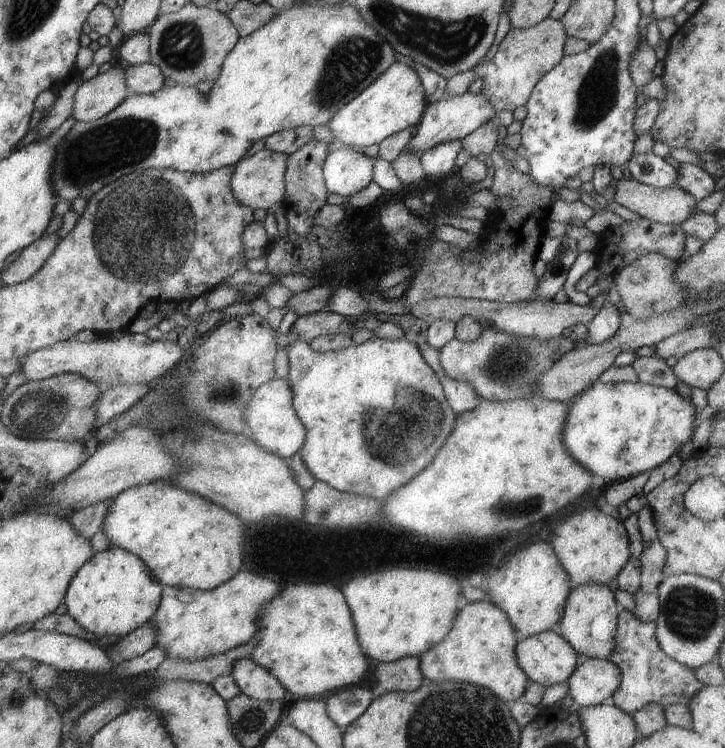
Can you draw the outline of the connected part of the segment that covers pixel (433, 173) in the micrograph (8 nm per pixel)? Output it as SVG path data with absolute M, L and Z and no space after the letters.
M461 140L440 143L421 154L420 162L426 177L448 178L456 171L455 160L462 150Z

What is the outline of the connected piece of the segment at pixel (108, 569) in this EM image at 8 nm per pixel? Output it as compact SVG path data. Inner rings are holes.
M109 546L106 551L93 554L77 570L64 602L67 613L84 630L107 641L114 635L125 637L150 621L160 604L162 591L160 581L141 558L123 548Z

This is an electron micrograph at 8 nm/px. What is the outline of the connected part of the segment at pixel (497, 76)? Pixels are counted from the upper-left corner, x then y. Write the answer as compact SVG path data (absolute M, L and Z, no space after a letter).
M550 16L526 30L511 28L494 57L486 59L484 56L472 68L476 72L476 78L483 81L482 94L484 98L488 98L489 105L497 113L502 110L513 112L525 106L538 80L564 58L563 48L567 37L563 22Z

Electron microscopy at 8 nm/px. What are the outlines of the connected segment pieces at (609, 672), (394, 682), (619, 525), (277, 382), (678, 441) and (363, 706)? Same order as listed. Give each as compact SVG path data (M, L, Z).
M581 656L566 682L576 706L589 707L611 702L621 680L621 670L611 660Z
M409 656L397 661L378 663L374 676L378 684L390 691L413 691L426 681L420 668L420 657Z
M586 508L568 516L560 526L554 528L554 534L548 540L554 552L568 573L571 588L588 583L607 584L617 577L620 569L630 558L628 533L624 522L604 514L598 508Z
M287 378L270 380L256 390L250 406L246 406L244 410L244 422L252 430L252 440L264 450L278 454L280 458L289 459L299 452L306 442L306 428L294 411L292 390Z
M597 381L578 396L578 401L569 403L570 410L564 426L564 446L592 474L610 480L626 480L661 466L674 454L678 454L683 444L694 434L693 423L696 408L690 397L680 396L675 389L668 389L642 383L608 383Z
M352 685L340 692L328 695L326 700L328 716L342 729L354 722L361 714L366 712L370 703L374 700L374 694L370 688L360 685Z

